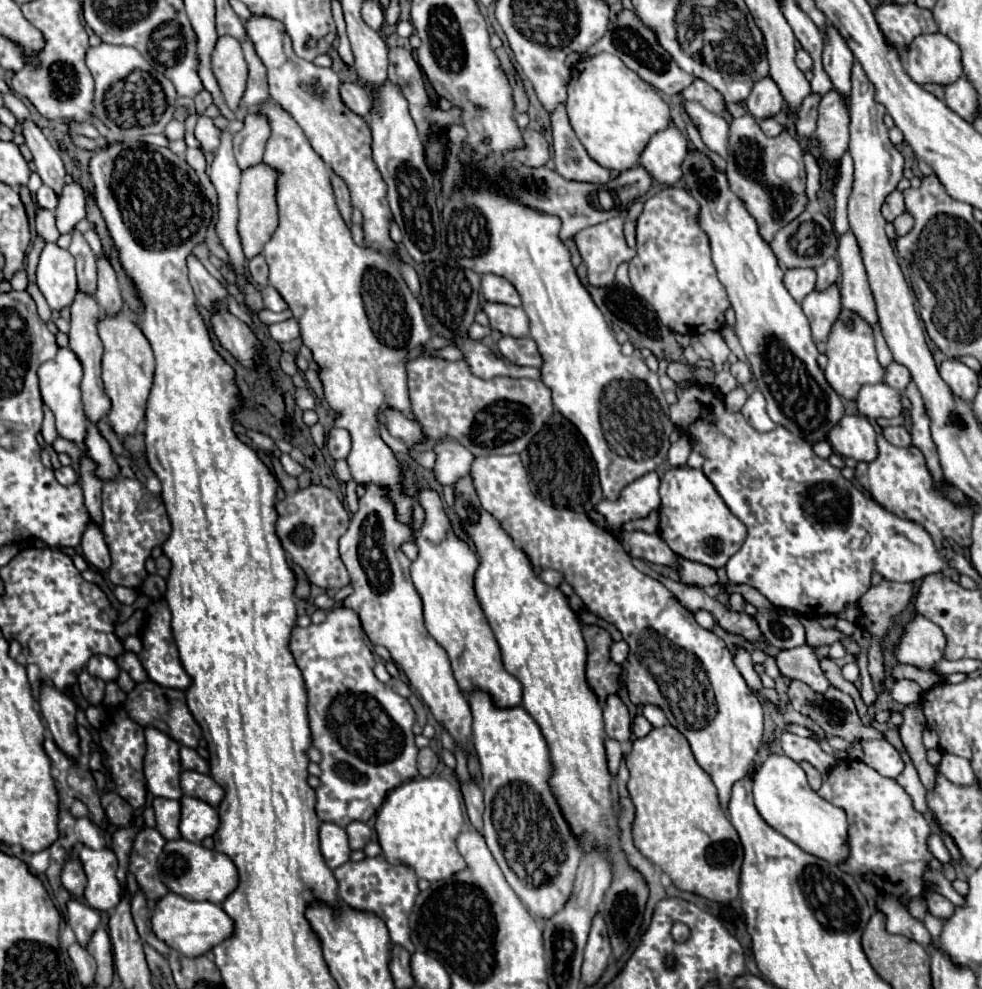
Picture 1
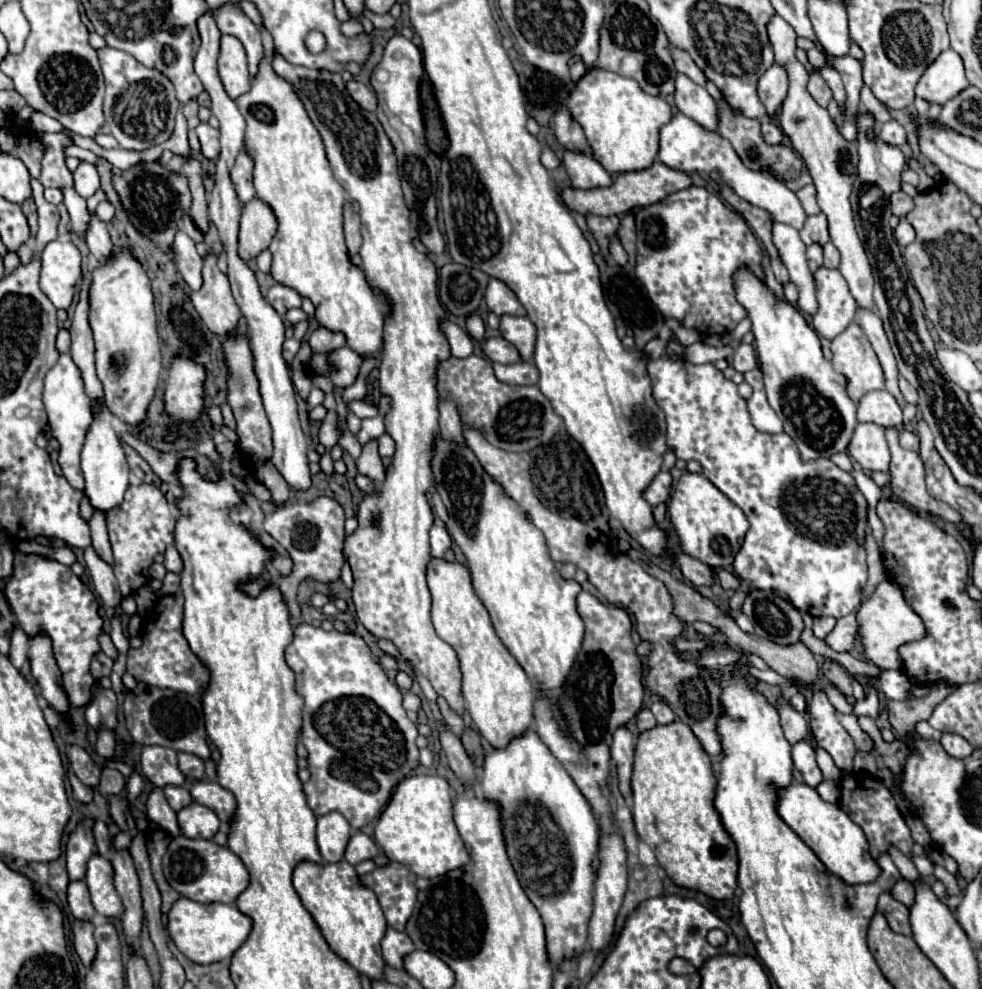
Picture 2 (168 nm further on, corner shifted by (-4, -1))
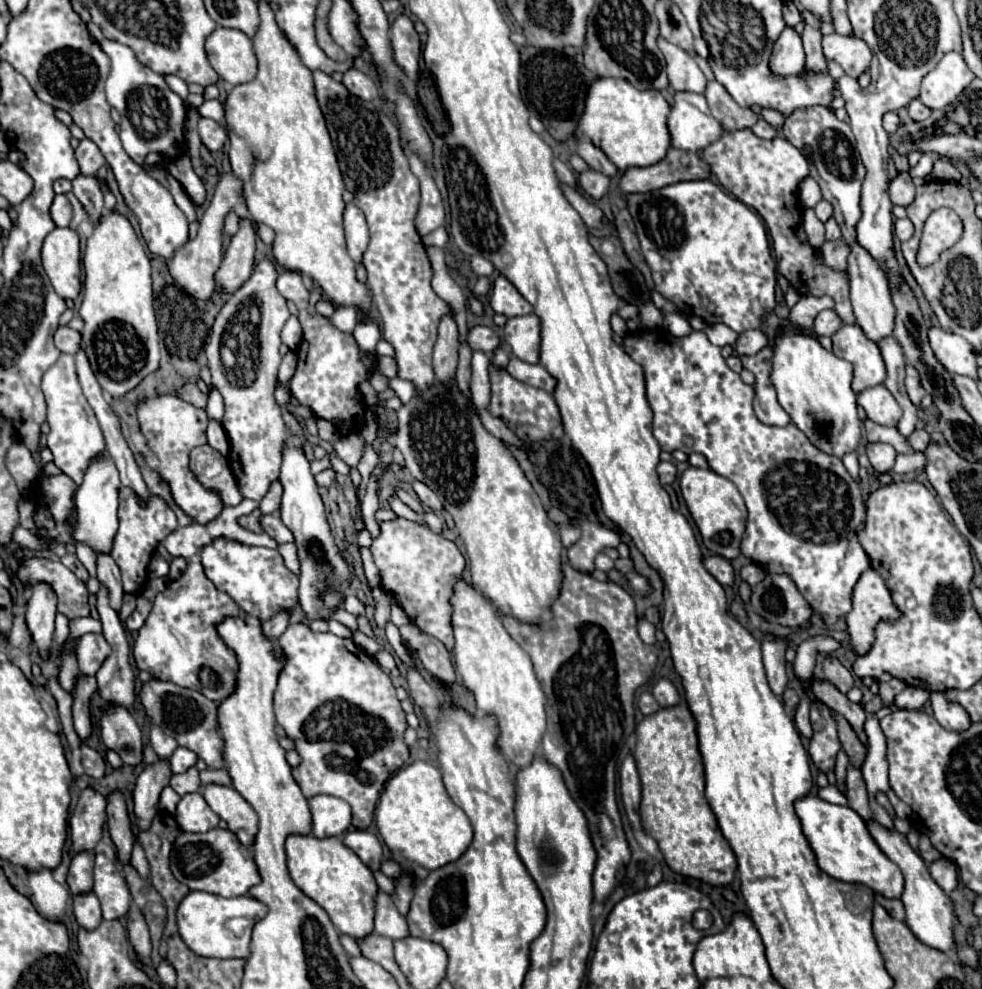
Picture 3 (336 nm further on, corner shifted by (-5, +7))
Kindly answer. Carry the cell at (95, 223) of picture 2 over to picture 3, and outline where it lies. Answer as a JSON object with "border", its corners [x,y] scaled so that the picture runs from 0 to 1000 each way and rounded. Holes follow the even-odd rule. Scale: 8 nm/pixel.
{"border":[[[80,176],[74,182],[74,196],[78,198],[78,202],[89,212],[93,226],[99,226],[101,220],[105,218],[105,194],[101,190],[99,180],[97,178],[89,180],[89,178],[82,178]]]}

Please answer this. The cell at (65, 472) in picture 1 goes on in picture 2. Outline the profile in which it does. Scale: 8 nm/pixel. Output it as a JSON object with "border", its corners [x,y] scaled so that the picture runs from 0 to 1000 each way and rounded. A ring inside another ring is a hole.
{"border":[[[61,358],[61,364],[57,366],[57,370],[47,378],[45,411],[49,417],[49,429],[51,429],[53,441],[61,449],[59,469],[63,473],[63,479],[71,487],[71,491],[81,493],[81,455],[84,455],[84,449],[88,443],[88,435],[92,433],[92,427],[96,425],[96,421],[92,417],[92,404],[86,396],[81,374],[75,370],[71,358]]]}

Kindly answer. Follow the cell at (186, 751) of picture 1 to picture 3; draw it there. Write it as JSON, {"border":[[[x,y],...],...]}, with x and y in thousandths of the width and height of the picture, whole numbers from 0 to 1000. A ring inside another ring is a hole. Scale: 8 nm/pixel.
{"border":[[[182,754],[182,756],[176,760],[176,764],[174,764],[174,768],[172,768],[172,775],[174,775],[174,781],[176,781],[176,783],[182,783],[182,781],[188,781],[188,779],[192,779],[195,775],[199,775],[199,770],[201,770],[201,762],[195,760],[192,756]]]}

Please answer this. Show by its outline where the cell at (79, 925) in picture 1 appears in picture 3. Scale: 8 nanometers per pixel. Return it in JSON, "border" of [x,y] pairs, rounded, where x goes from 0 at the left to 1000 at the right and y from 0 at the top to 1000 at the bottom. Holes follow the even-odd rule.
{"border":[[[85,861],[72,870],[68,894],[70,894],[74,906],[93,902],[93,896],[95,896],[95,892],[93,892],[93,868],[95,868],[95,861]]]}

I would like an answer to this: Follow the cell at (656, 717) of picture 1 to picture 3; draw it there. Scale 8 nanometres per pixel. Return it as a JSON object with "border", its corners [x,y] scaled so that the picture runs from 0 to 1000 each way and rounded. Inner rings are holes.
{"border":[[[671,688],[665,694],[665,704],[667,704],[667,708],[671,710],[673,716],[681,716],[681,714],[691,712],[691,702],[681,688]]]}

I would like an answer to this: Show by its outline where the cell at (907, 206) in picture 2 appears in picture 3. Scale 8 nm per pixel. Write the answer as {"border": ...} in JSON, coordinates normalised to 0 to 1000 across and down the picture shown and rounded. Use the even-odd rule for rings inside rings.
{"border":[[[918,174],[911,182],[905,184],[905,200],[909,206],[915,208],[926,208],[932,202],[932,188],[926,176]]]}

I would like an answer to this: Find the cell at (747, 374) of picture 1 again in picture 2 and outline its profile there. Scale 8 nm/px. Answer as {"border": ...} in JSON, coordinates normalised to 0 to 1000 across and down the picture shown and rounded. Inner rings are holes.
{"border":[[[754,348],[754,350],[749,352],[749,356],[747,356],[745,370],[747,370],[752,376],[756,376],[756,378],[762,376],[762,374],[766,374],[766,372],[770,372],[772,366],[770,366],[770,356],[768,356],[768,352],[766,352],[764,348]]]}

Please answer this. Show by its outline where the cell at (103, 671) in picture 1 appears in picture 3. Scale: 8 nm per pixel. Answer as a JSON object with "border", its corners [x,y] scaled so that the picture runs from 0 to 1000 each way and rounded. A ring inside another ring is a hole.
{"border":[[[85,641],[78,647],[76,661],[80,667],[80,677],[85,681],[99,681],[103,671],[113,661],[113,653],[105,641]]]}

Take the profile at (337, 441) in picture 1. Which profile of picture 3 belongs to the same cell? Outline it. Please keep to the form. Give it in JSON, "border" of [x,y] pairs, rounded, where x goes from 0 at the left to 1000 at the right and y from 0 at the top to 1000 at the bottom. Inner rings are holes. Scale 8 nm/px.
{"border":[[[396,382],[396,392],[402,396],[402,400],[408,404],[408,408],[414,408],[423,398],[419,386],[410,386],[408,382]]]}

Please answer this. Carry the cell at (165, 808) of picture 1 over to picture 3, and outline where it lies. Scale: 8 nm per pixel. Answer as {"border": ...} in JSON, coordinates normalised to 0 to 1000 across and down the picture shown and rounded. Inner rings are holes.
{"border":[[[195,777],[186,783],[176,783],[174,785],[174,791],[172,795],[182,803],[182,805],[188,805],[192,801],[201,801],[205,791],[203,791],[203,779],[201,777]]]}

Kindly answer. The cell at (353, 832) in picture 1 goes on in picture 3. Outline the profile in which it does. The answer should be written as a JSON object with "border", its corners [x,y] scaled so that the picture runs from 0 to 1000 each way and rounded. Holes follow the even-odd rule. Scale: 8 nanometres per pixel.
{"border":[[[359,837],[349,845],[349,853],[353,857],[357,857],[370,870],[370,874],[374,874],[378,880],[386,880],[390,857],[382,843],[374,841],[374,839]]]}

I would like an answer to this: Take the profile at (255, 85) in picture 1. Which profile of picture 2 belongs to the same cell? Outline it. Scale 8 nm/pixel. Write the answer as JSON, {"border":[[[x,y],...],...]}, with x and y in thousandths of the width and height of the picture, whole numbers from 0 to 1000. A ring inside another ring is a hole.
{"border":[[[230,4],[224,6],[218,14],[218,20],[222,24],[222,30],[226,34],[234,34],[240,36],[253,55],[253,67],[255,67],[255,77],[259,77],[263,73],[263,65],[269,57],[269,49],[267,49],[267,40],[265,40],[265,30],[259,26],[259,22],[246,12],[244,6],[240,4]]]}

